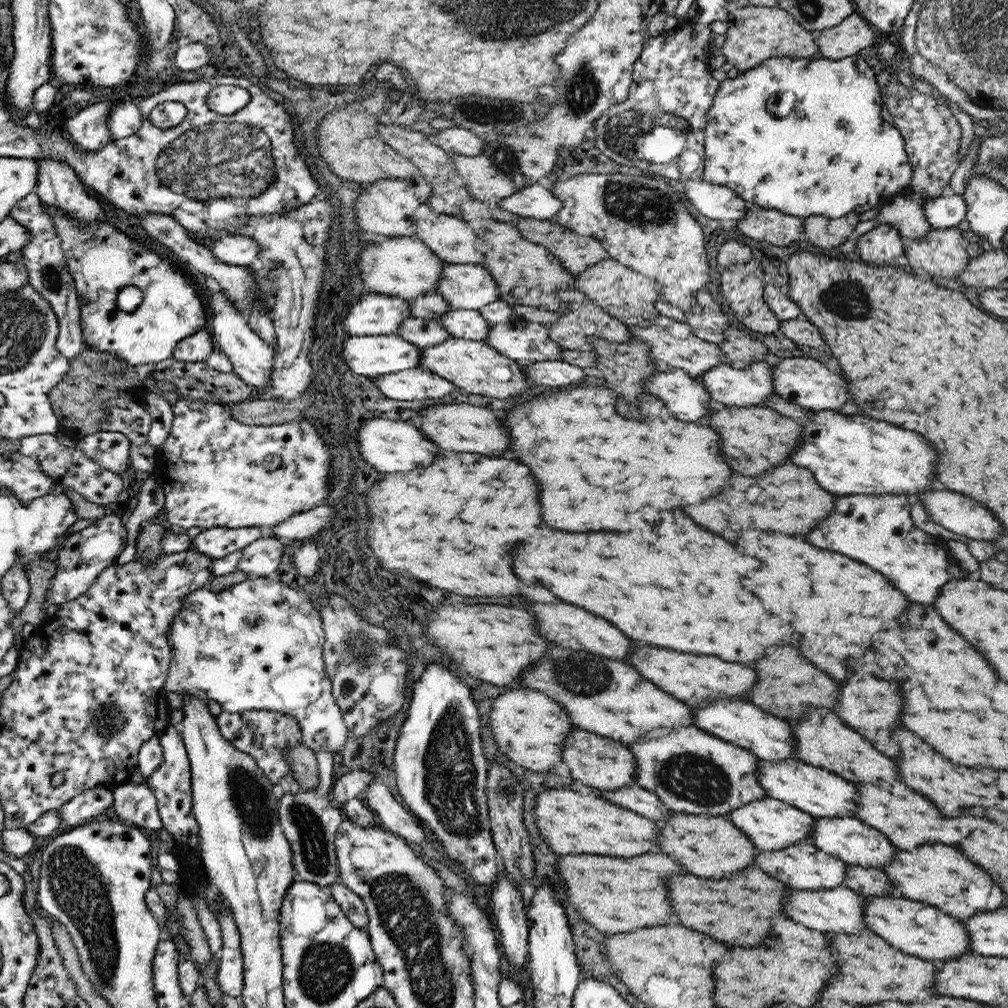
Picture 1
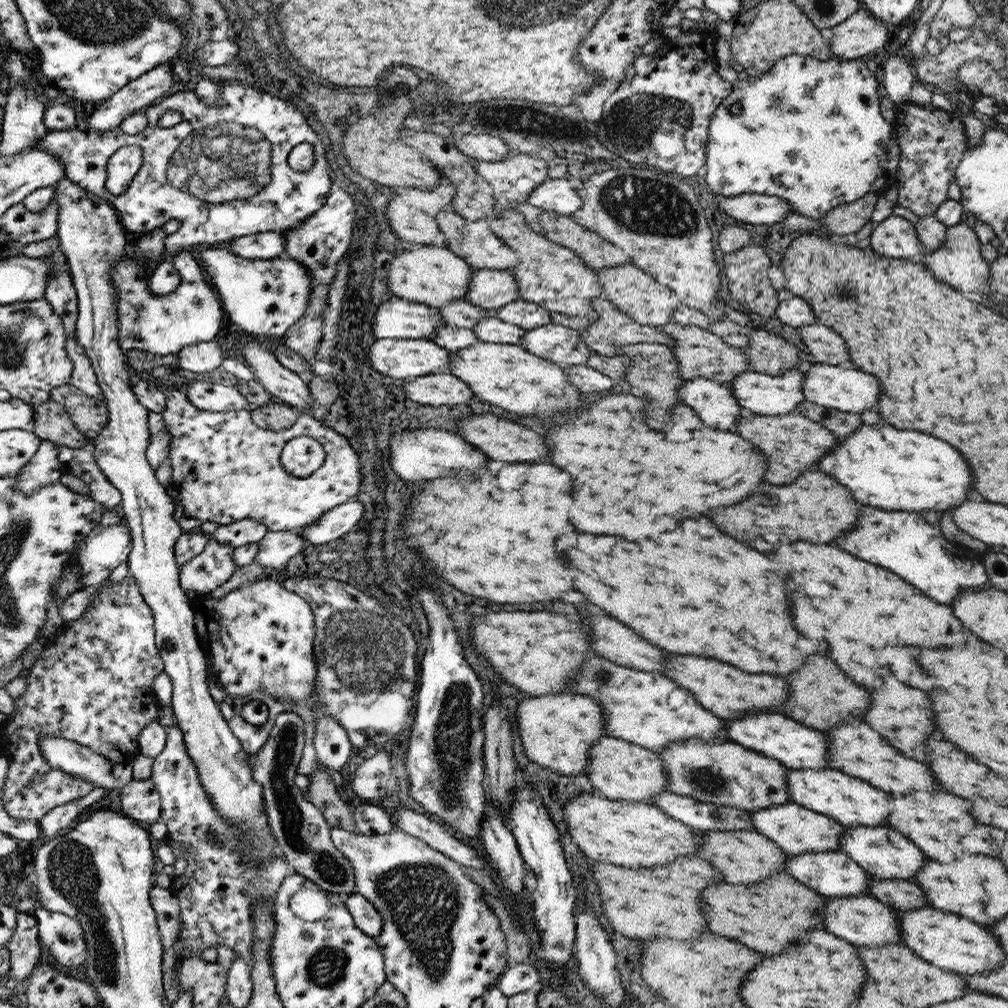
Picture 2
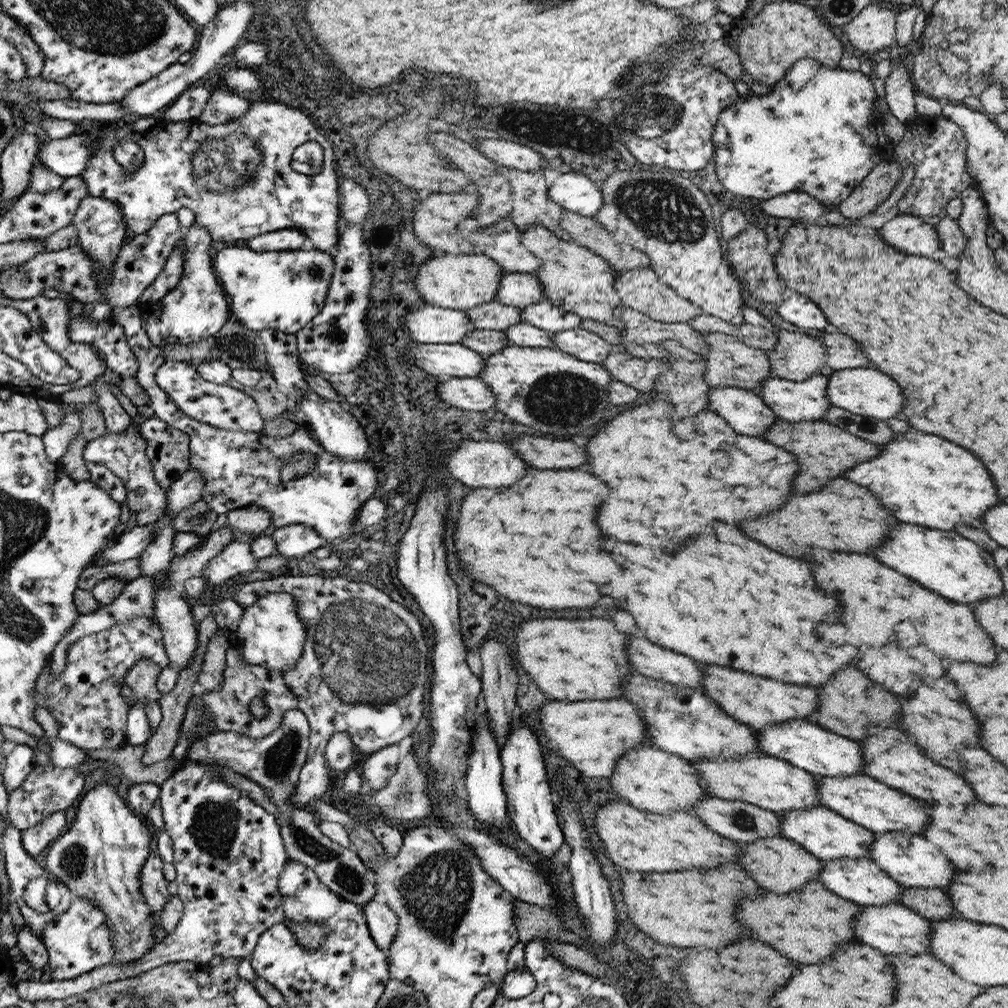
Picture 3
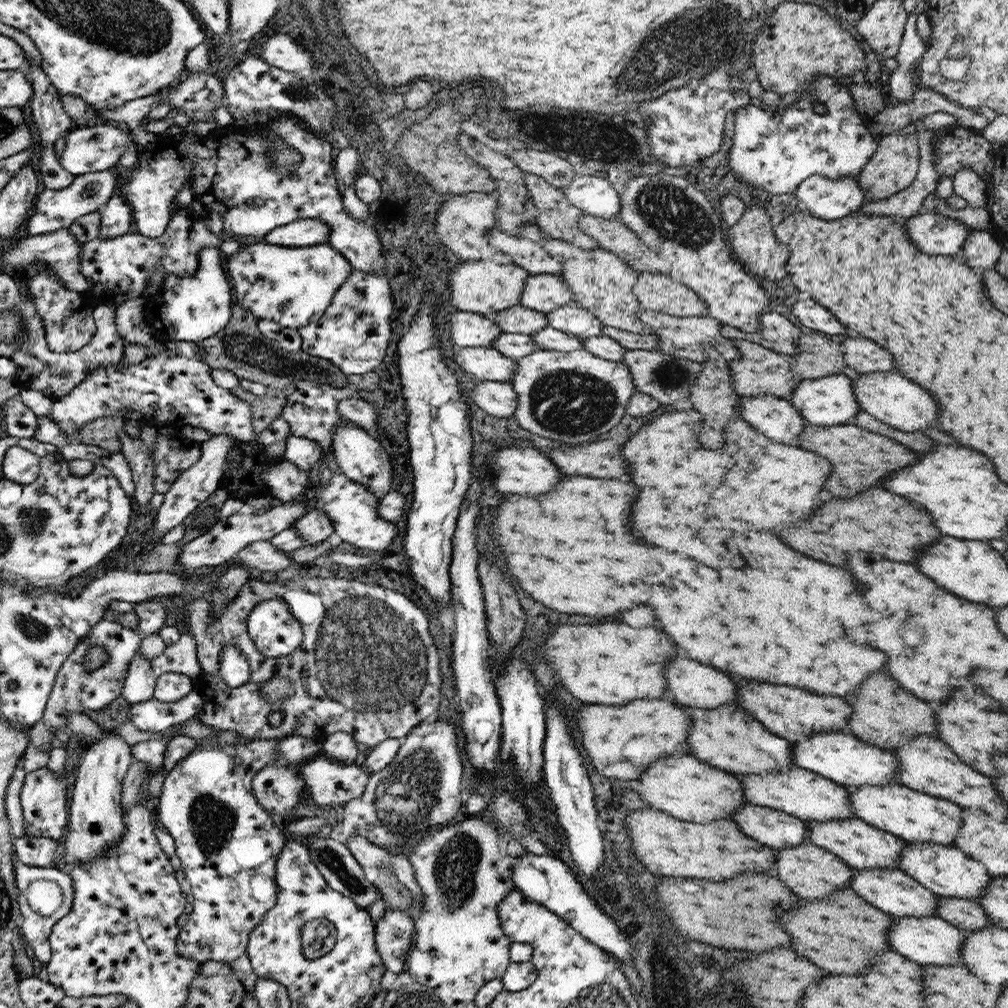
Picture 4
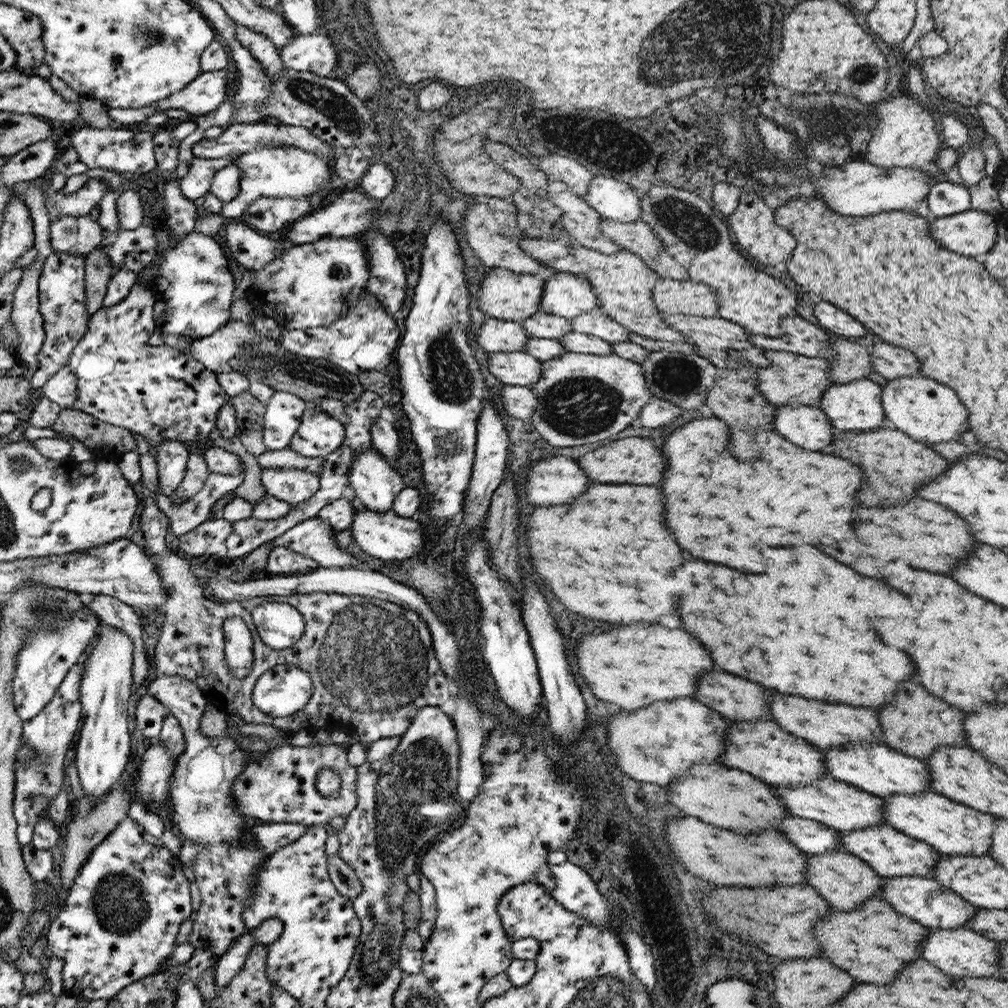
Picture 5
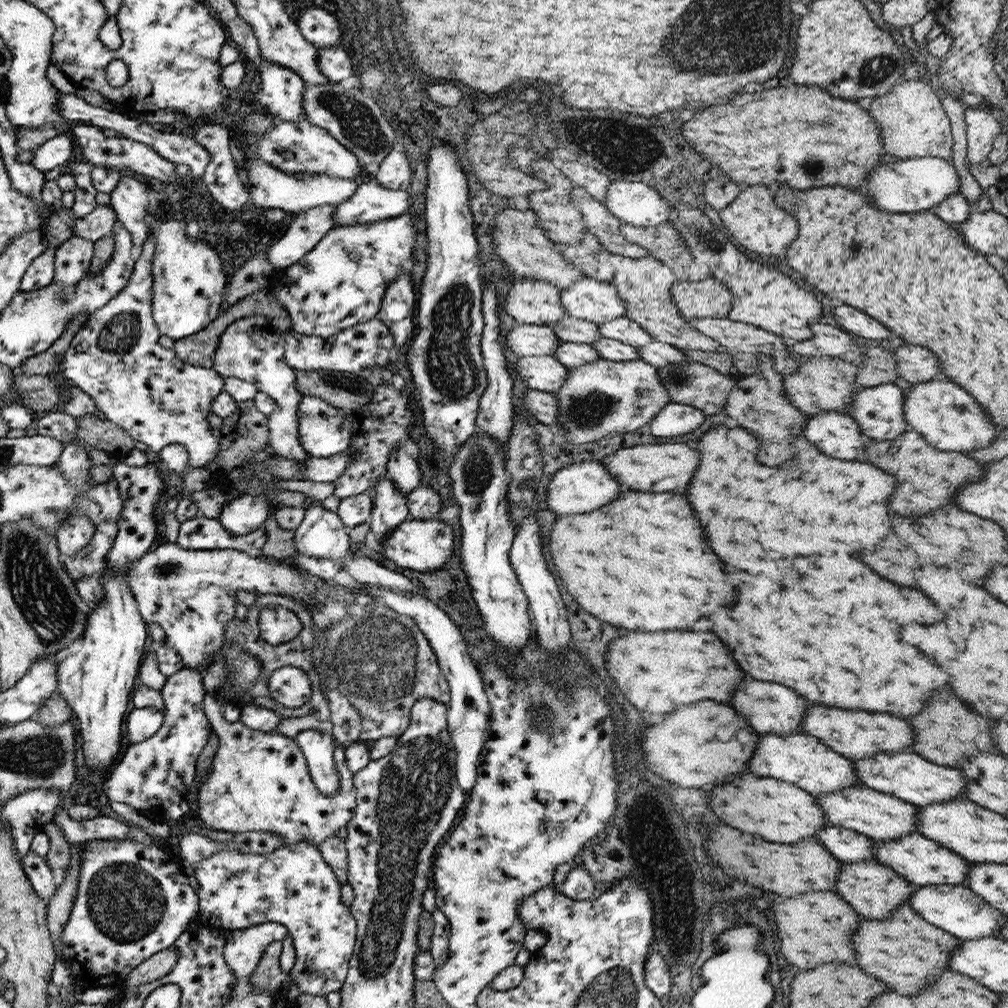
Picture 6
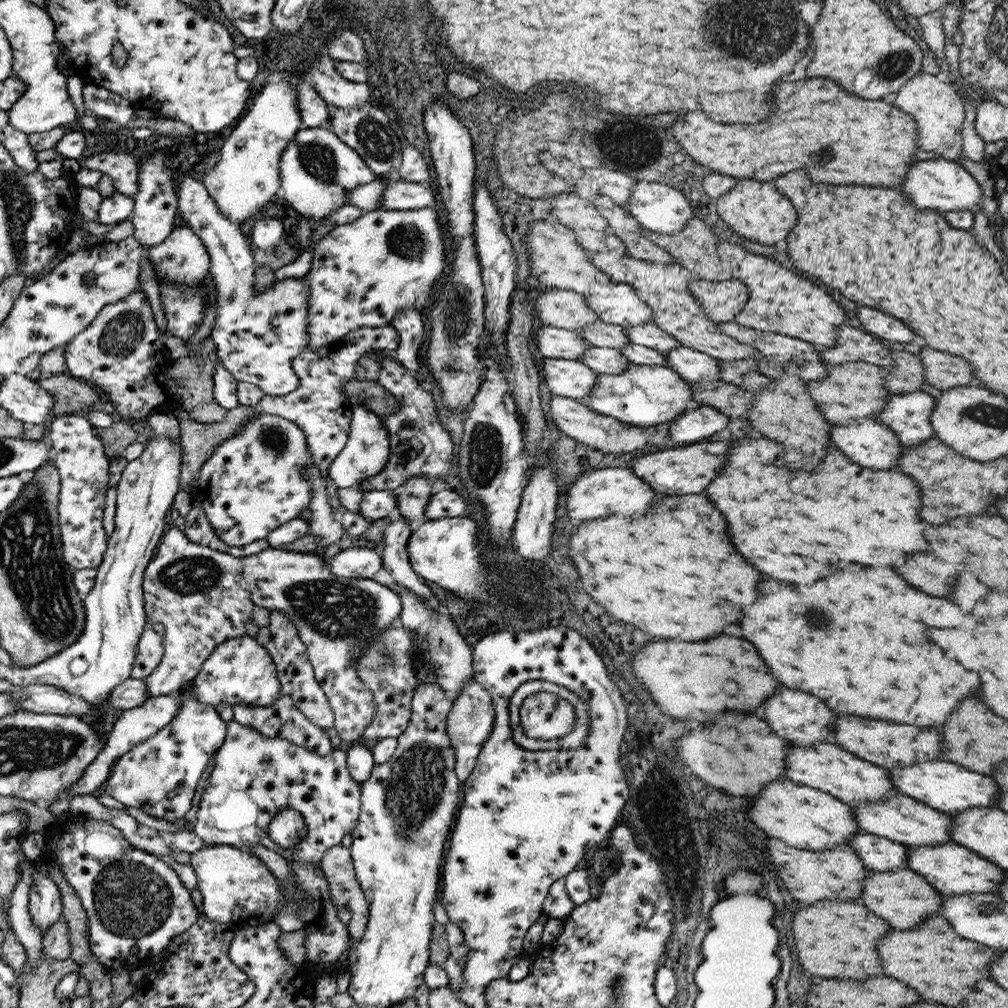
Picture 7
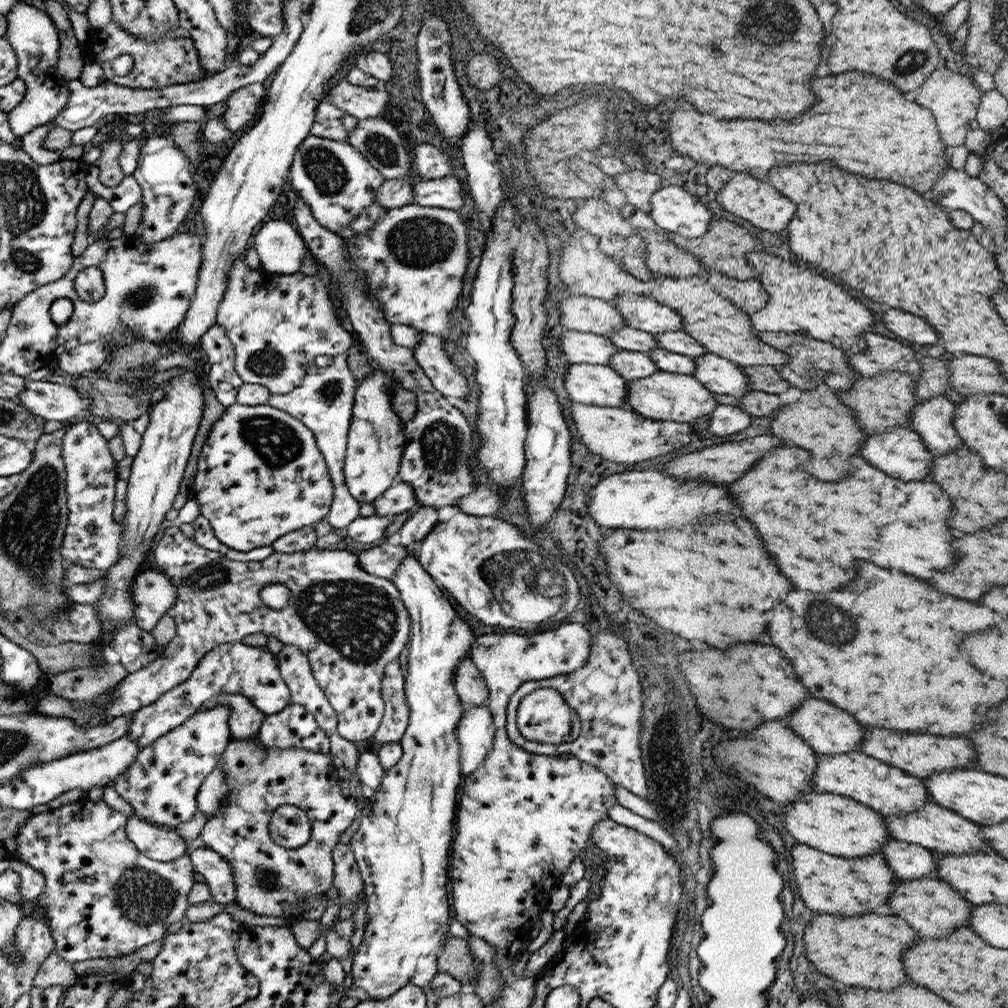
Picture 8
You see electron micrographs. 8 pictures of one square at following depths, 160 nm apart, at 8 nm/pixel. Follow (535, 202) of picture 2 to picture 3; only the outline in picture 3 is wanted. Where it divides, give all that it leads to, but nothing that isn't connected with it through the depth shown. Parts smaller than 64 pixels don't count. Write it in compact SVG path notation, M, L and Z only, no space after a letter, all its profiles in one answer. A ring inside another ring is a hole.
M576 172L560 173L553 175L552 180L548 198L560 204L566 212L594 217L604 207L601 188L588 176Z

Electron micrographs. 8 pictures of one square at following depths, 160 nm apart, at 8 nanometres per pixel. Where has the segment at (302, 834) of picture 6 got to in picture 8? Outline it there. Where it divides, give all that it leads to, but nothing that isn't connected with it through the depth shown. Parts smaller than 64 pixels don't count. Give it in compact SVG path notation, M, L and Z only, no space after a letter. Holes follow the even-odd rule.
M250 739L232 740L224 751L219 764L227 774L231 790L221 802L221 810L216 817L206 820L200 833L205 846L223 856L231 866L235 882L235 902L260 916L283 916L295 914L307 896L326 894L335 884L334 848L344 830L356 820L356 812L365 808L364 796L358 788L357 776L344 768L336 756L321 754L304 749L268 749L262 743ZM280 805L294 805L306 811L311 823L311 838L305 849L289 849L274 841L270 832L271 818Z

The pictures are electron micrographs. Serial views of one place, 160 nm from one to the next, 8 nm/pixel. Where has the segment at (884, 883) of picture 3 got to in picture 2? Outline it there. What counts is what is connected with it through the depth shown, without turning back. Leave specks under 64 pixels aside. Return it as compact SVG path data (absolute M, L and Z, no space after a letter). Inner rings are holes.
M840 850L789 855L784 872L792 875L809 889L827 897L866 895L871 884L871 877L874 877L862 869L848 854Z

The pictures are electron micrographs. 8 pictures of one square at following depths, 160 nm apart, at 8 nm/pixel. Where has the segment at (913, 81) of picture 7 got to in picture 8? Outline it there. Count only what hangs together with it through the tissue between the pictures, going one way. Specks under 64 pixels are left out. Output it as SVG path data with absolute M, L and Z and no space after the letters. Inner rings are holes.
M942 68L936 69L928 75L920 87L915 101L920 103L920 106L925 106L932 111L942 140L951 150L956 146L965 144L970 124L977 117L981 92L967 72L956 72Z

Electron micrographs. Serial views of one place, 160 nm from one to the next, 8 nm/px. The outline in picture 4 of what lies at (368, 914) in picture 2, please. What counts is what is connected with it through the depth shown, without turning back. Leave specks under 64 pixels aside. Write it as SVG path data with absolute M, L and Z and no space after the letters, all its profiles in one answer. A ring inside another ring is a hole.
M386 910L385 916L376 922L375 944L388 971L398 975L404 971L414 936L414 919L404 911Z

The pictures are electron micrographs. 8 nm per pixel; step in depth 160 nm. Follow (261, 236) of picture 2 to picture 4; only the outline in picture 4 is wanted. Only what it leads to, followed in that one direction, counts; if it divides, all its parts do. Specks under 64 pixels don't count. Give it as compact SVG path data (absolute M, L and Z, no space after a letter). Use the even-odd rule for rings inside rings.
M310 218L290 222L272 230L272 233L263 238L263 243L274 244L290 248L315 246L325 243L330 235L330 226L322 220Z

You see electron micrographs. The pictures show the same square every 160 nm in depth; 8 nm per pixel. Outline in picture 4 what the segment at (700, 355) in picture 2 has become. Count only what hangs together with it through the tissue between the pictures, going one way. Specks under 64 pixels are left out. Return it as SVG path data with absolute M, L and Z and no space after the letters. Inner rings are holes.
M736 340L738 346L738 359L732 359L729 364L731 366L731 388L740 396L764 396L770 395L779 399L786 399L790 396L799 384L800 378L796 376L791 369L794 360L790 355L776 354L770 352L766 348L762 348L759 344Z

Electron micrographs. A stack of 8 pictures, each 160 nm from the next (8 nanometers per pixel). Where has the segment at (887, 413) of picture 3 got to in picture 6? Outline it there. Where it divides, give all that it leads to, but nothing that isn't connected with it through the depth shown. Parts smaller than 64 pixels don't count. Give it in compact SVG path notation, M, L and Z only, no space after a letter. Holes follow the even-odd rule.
M938 378L905 390L905 419L910 429L920 433L929 445L944 452L966 453L986 448L1002 429L997 428L988 411L964 387Z

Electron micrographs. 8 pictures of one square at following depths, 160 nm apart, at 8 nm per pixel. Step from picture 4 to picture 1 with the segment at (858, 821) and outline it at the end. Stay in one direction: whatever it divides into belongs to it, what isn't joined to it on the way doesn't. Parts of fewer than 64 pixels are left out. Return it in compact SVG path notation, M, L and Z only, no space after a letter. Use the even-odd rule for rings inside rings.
M768 796L735 808L727 816L730 816L730 822L742 834L746 834L757 849L766 851L782 850L793 844L810 842L815 822L815 817L810 813Z

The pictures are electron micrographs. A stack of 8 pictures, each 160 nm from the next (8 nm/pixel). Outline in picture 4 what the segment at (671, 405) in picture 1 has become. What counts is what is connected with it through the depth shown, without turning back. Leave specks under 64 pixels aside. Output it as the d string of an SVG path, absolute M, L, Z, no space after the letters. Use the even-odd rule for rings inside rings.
M770 395L741 396L741 417L776 443L796 444L808 424L788 399Z

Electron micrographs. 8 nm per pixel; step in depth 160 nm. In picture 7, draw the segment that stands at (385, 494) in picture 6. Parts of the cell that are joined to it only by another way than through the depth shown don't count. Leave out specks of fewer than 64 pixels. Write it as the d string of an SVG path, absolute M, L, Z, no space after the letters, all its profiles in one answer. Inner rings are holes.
M396 513L389 516L391 520L384 529L383 540L386 547L381 552L382 566L394 578L394 582L409 590L412 594L423 598L432 608L441 608L439 598L428 586L428 582L413 569L409 559L407 546L413 530L410 529L410 522L403 516Z

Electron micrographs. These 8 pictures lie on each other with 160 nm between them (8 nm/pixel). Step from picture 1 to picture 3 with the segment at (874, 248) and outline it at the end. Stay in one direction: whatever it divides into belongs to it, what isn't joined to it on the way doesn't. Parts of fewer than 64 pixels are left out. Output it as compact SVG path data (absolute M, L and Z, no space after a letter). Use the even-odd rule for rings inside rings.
M899 214L881 230L882 240L888 246L904 250L904 254L928 257L941 248L936 225L924 222L923 218Z

